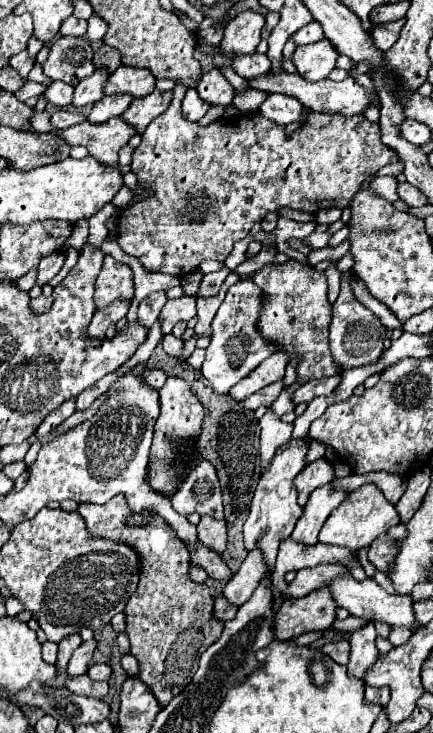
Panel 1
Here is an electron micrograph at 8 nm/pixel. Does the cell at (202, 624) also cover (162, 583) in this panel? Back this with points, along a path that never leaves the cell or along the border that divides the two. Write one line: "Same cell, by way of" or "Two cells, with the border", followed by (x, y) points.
Same cell, by way of (189, 610)

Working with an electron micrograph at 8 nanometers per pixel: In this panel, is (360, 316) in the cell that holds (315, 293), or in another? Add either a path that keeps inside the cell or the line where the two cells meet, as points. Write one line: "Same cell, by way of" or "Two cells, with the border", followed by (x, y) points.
Two cells, with the border (332, 303), (333, 313), (332, 322), (330, 323), (329, 328), (329, 346), (332, 355), (335, 356), (335, 360), (341, 370)

